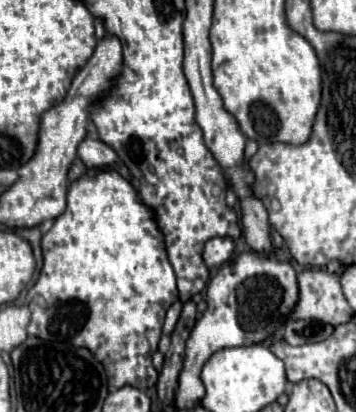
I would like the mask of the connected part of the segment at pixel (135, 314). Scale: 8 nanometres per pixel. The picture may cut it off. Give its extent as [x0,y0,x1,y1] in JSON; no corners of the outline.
[27,168,179,390]

